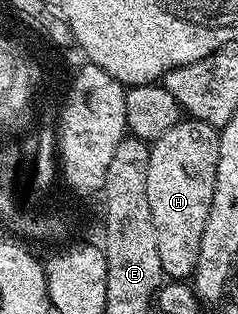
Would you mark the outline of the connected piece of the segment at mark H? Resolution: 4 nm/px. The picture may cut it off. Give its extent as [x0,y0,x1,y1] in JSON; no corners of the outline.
[148,118,218,280]

